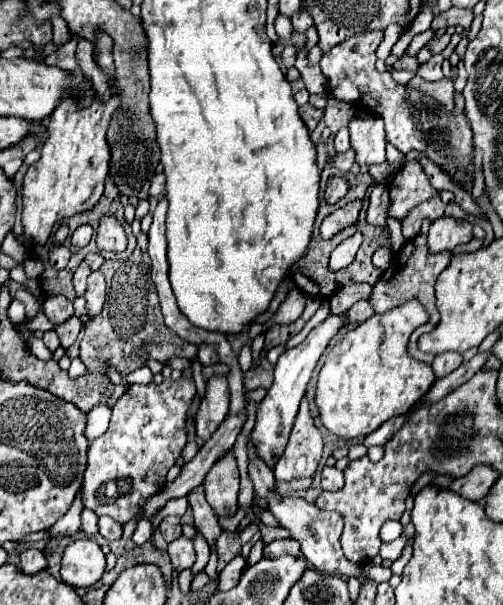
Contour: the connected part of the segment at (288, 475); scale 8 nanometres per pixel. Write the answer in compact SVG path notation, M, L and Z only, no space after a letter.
M308 399L300 403L300 411L288 441L288 447L274 467L278 481L292 481L298 477L312 477L322 457L322 435L310 415Z

